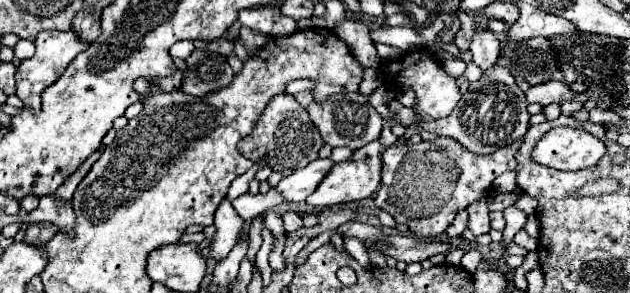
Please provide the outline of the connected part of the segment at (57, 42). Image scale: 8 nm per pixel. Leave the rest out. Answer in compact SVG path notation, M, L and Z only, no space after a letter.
M40 31L34 45L36 45L34 57L30 57L28 61L22 61L22 65L16 71L16 95L22 99L26 109L36 113L36 111L40 111L40 95L42 95L42 91L46 87L50 87L60 77L60 73L64 73L68 63L72 63L72 59L78 53L88 49L88 45L80 43L80 39L76 39L76 35L72 35L72 31L66 31L66 33Z

